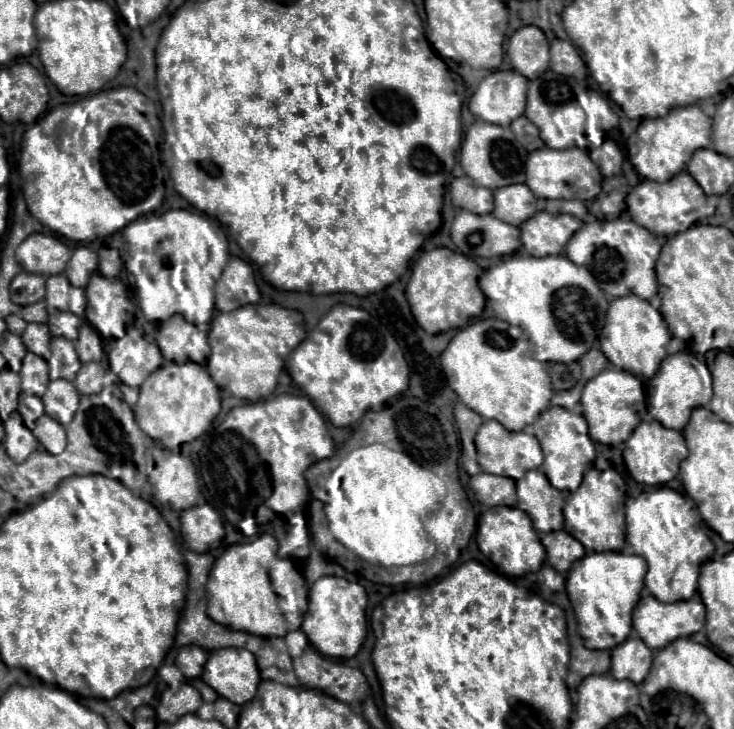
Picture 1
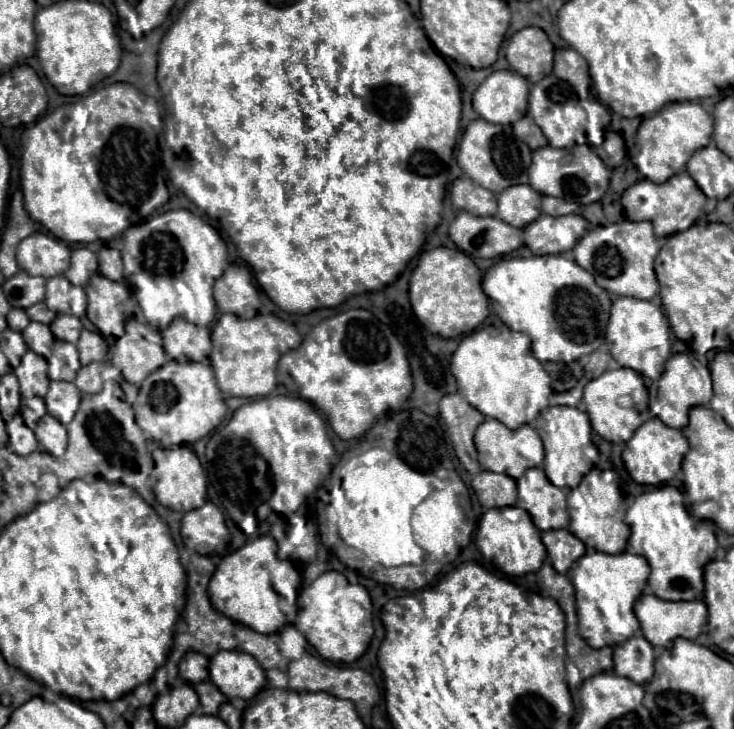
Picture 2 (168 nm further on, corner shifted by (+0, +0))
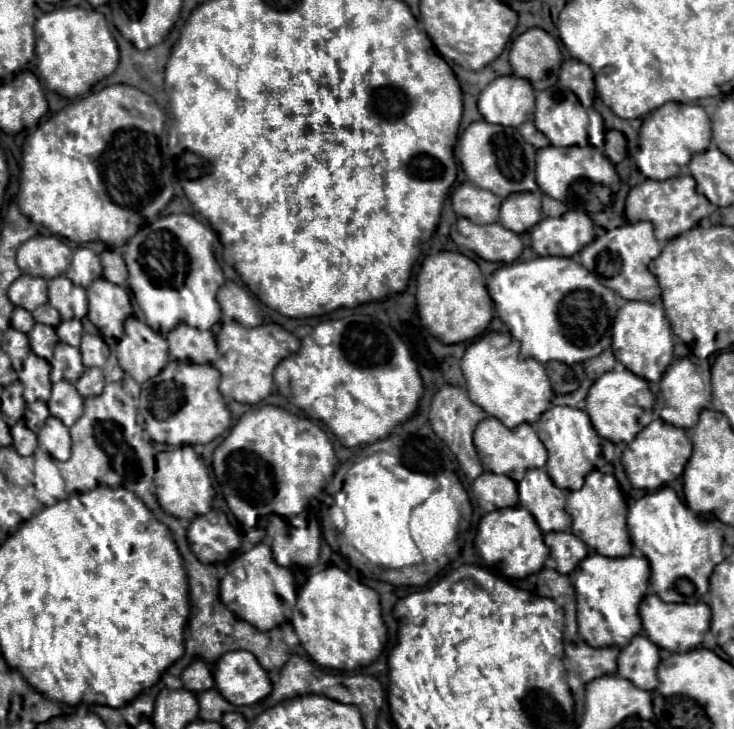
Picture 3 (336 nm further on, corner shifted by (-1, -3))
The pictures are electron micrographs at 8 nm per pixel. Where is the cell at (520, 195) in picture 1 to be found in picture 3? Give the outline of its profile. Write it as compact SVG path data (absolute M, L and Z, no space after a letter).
M518 192L502 200L500 224L514 232L526 232L542 218L542 204L538 192Z

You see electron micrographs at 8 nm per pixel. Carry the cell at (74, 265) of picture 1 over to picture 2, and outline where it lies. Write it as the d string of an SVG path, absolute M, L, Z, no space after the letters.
M85 247L75 249L71 255L71 267L65 271L65 277L73 285L85 285L89 277L97 271L97 255Z

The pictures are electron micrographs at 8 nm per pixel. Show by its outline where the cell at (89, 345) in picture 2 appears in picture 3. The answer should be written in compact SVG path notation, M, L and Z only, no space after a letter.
M84 334L84 336L82 336L80 352L82 352L82 362L84 362L86 368L90 368L90 366L102 368L102 366L106 364L108 346L106 346L106 342L104 342L100 336L96 336L96 334Z

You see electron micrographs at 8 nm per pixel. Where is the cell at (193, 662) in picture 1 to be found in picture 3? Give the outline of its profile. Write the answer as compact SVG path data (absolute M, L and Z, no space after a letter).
M194 660L184 672L182 672L182 682L184 682L184 688L190 690L190 692L202 692L202 690L208 690L214 686L214 678L212 678L212 672L208 668L206 662L202 660Z

